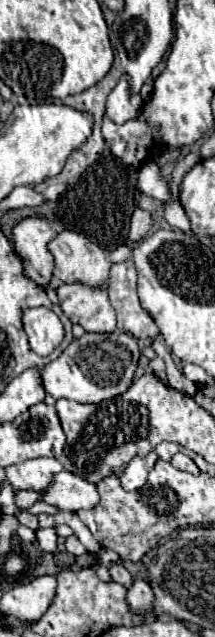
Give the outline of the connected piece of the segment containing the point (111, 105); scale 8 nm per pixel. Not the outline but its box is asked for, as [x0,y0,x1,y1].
[106,73,142,123]

